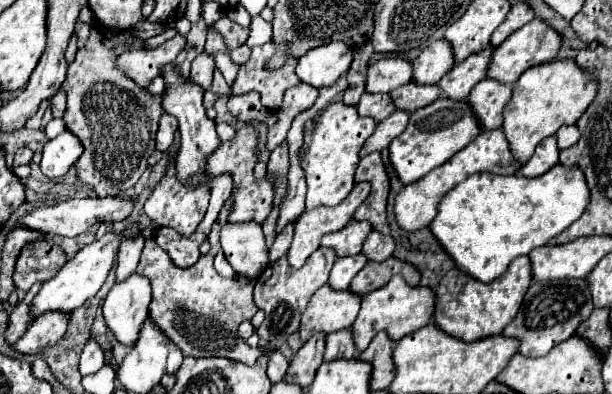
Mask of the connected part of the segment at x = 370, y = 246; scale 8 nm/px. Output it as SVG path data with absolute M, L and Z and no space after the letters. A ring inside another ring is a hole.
M370 232L364 240L362 254L370 262L384 262L394 252L394 240L390 236L380 236L380 232Z

